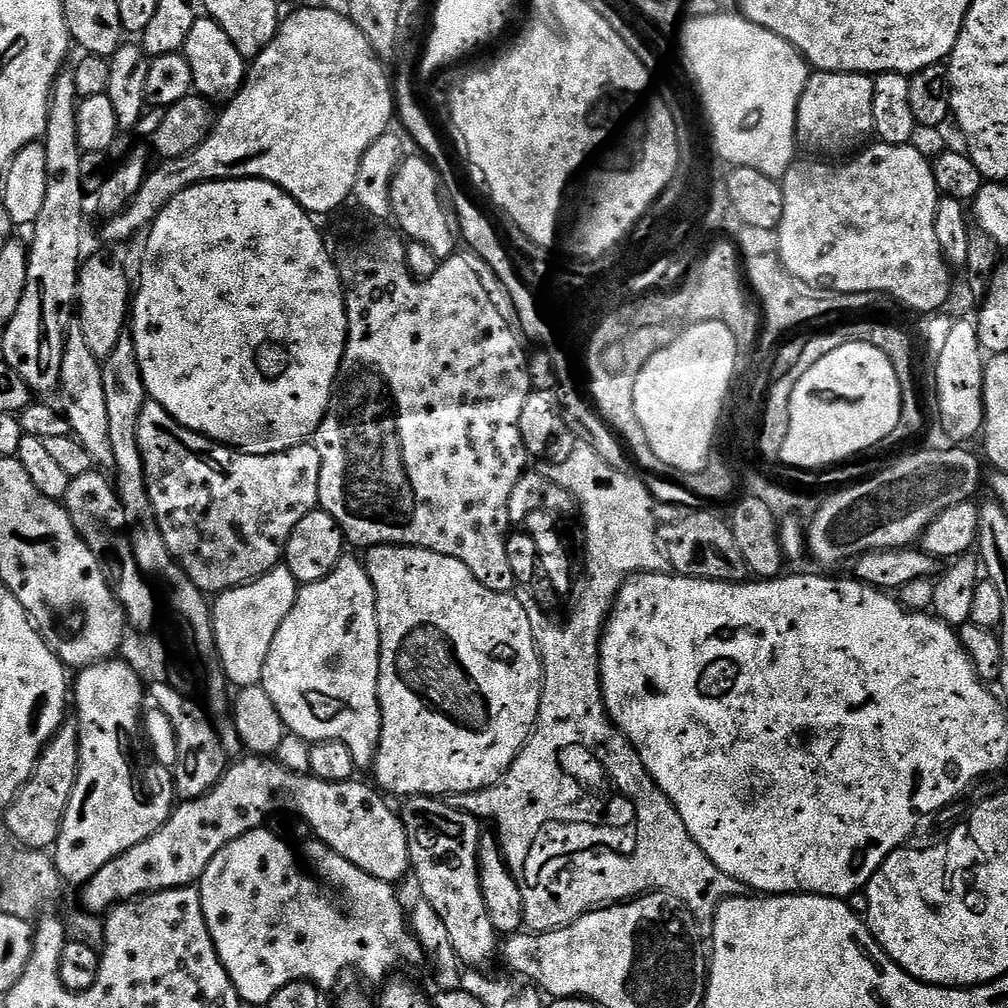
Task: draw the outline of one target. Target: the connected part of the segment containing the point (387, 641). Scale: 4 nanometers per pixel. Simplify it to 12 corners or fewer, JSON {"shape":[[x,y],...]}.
{"shape":[[378,544],[375,783],[500,783],[540,717],[515,595]]}

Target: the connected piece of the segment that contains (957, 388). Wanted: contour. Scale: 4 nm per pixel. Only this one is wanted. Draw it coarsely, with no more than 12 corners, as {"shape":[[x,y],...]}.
{"shape":[[957,319],[936,359],[940,424],[952,442],[984,427],[975,319]]}

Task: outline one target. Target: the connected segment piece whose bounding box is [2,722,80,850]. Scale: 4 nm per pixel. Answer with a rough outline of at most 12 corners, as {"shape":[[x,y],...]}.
{"shape":[[65,722],[3,813],[17,845],[55,845],[79,768]]}

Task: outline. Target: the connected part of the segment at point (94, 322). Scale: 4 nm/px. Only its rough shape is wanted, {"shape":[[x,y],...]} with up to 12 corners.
{"shape":[[112,256],[83,261],[78,331],[97,358],[115,348],[130,284]]}

